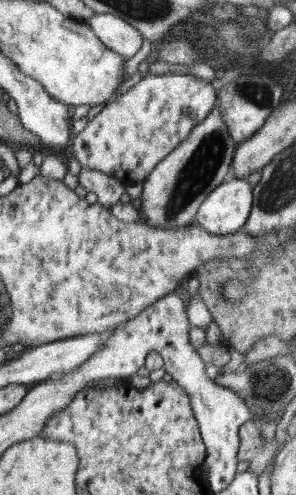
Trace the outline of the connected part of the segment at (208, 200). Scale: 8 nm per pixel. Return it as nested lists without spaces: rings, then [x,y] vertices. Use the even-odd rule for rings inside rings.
[[[230,177],[205,197],[195,224],[214,235],[233,235],[248,222],[252,204],[253,188],[248,179]]]

